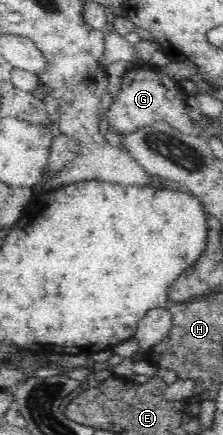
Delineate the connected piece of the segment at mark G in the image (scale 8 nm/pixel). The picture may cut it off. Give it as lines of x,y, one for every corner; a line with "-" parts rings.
140,63
132,65
123,76
119,95
115,103
105,113
108,116
110,127
114,132
132,134
140,128
164,122
171,128
186,135
195,132
194,122
186,113
186,100
188,94
183,91
177,81
166,78
161,73
155,73
152,68
141,66

